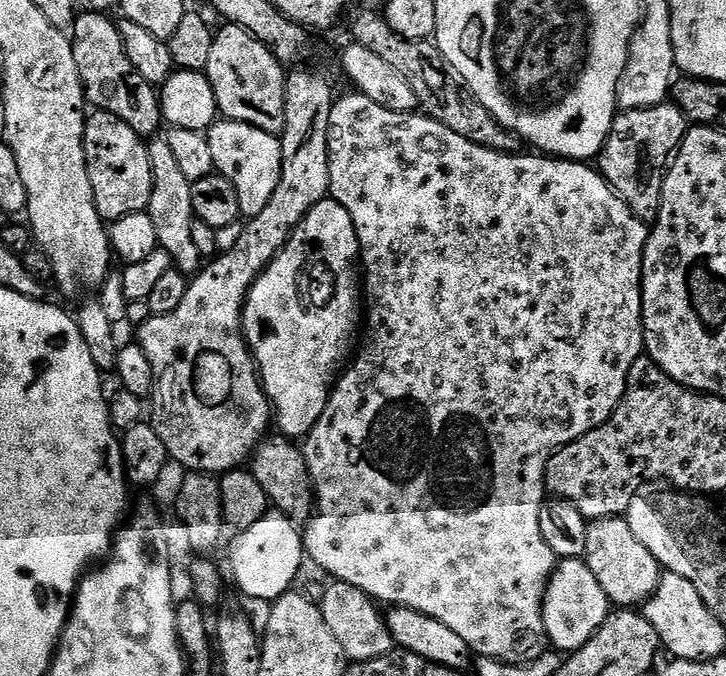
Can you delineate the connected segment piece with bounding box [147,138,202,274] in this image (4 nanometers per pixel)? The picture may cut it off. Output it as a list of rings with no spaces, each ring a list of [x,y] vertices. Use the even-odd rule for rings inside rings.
[[[156,138],[148,144],[148,153],[152,163],[152,193],[148,203],[148,217],[154,222],[154,234],[159,248],[170,254],[173,265],[185,274],[195,274],[202,267],[202,258],[198,254],[198,246],[194,246],[194,238],[190,235],[193,222],[192,203],[190,202],[190,181],[178,166],[174,154],[170,150],[167,138]]]

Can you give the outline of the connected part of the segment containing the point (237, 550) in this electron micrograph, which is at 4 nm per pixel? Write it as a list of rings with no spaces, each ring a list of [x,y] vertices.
[[[269,510],[254,526],[239,533],[228,552],[228,564],[236,584],[248,596],[256,600],[275,601],[293,587],[300,567],[306,564],[304,537],[301,529],[289,517]]]

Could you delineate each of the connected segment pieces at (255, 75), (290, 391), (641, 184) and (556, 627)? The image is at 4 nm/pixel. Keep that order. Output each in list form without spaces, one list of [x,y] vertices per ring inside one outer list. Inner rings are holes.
[[[229,23],[223,27],[214,35],[214,46],[210,50],[210,62],[206,69],[219,115],[225,120],[237,120],[258,130],[277,134],[283,132],[285,65],[246,30]]]
[[[325,198],[298,222],[284,243],[283,250],[277,252],[248,291],[242,317],[244,340],[256,360],[260,382],[272,403],[275,427],[280,427],[277,429],[285,437],[307,437],[318,418],[322,418],[322,410],[326,410],[328,393],[332,391],[332,385],[336,383],[338,373],[345,363],[344,351],[348,348],[348,339],[358,332],[356,307],[362,304],[359,258],[360,243],[354,222],[350,222],[350,214],[346,214],[337,200]]]
[[[674,102],[617,111],[598,157],[598,171],[605,182],[628,203],[639,220],[655,222],[658,218],[662,206],[664,173],[689,127],[688,117]]]
[[[560,560],[552,576],[548,579],[548,589],[544,595],[544,634],[547,643],[561,654],[577,652],[608,619],[610,605],[606,590],[598,586],[598,578],[583,560]]]

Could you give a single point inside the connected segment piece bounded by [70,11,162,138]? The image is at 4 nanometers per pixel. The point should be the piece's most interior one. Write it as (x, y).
(110, 83)

